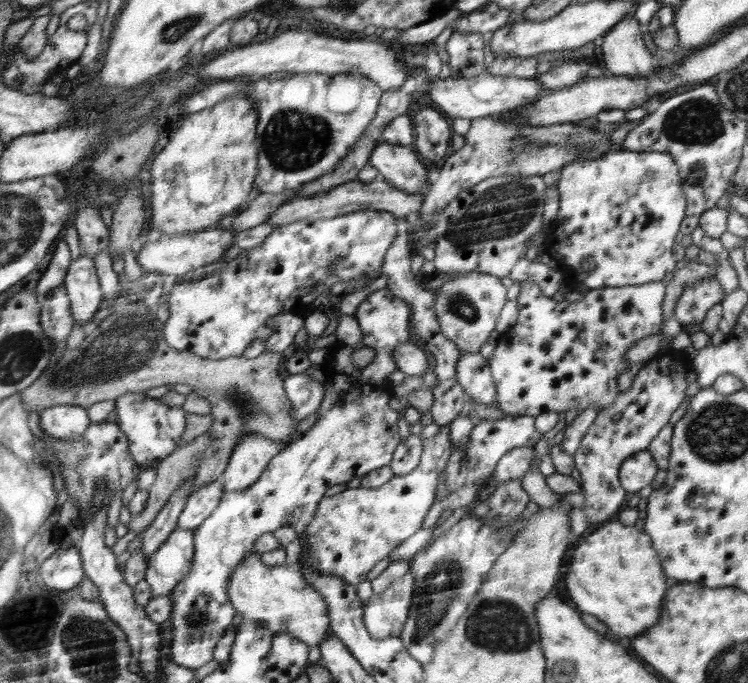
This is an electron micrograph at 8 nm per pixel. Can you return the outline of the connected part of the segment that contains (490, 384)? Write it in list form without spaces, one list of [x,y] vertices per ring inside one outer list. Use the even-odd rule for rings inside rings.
[[[460,351],[456,364],[458,385],[470,399],[485,405],[494,405],[496,388],[489,368],[489,360],[480,353]]]

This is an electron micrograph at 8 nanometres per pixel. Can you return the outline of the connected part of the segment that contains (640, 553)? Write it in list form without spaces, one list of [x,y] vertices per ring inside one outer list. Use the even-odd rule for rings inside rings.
[[[618,519],[610,520],[608,524],[602,524],[600,528],[592,529],[583,535],[577,543],[574,545],[572,552],[571,561],[566,568],[566,589],[570,593],[572,600],[576,603],[579,611],[588,614],[594,614],[599,620],[602,620],[609,630],[616,634],[616,636],[626,636],[626,638],[636,638],[640,636],[644,630],[652,628],[660,616],[662,616],[662,600],[664,600],[664,594],[669,590],[668,584],[666,584],[666,573],[664,566],[661,564],[661,559],[658,556],[657,549],[653,547],[652,537],[648,536],[643,529],[637,528],[636,526],[628,526],[622,524]]]

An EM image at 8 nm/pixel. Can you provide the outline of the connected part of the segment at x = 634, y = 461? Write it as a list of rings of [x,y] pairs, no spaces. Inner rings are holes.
[[[646,451],[637,452],[630,459],[626,459],[621,468],[621,482],[626,492],[638,493],[645,486],[653,482],[654,474],[658,472],[657,461],[653,454]]]

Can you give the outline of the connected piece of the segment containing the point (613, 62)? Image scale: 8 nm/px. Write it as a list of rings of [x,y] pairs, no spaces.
[[[625,15],[621,23],[602,38],[604,66],[610,74],[648,78],[657,72],[657,62],[643,41],[642,28],[633,15]]]

